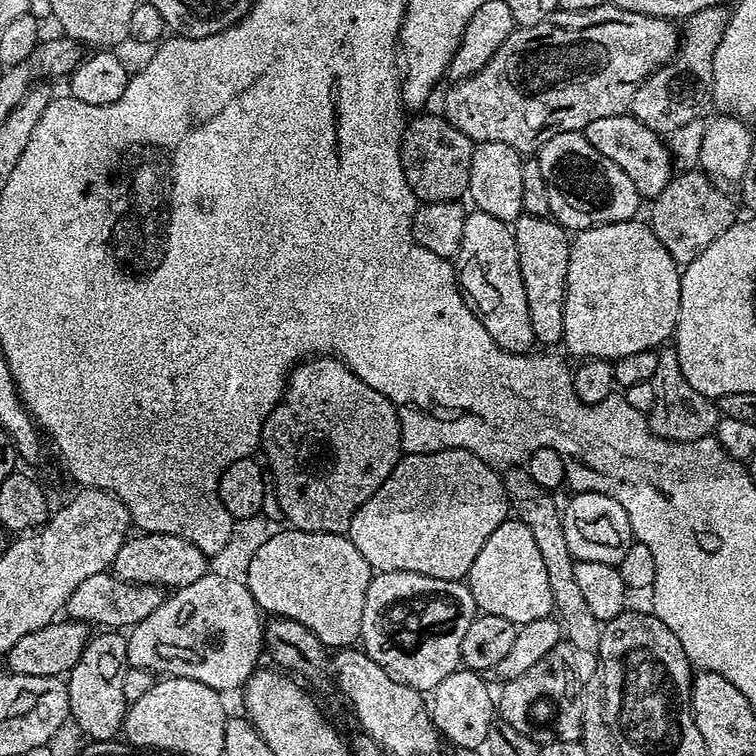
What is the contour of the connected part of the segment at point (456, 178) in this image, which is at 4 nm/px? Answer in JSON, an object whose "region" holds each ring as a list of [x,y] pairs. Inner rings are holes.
{"region":[[[426,113],[415,115],[418,117],[414,119],[411,117],[405,123],[403,134],[400,136],[399,160],[402,162],[406,182],[409,183],[410,190],[416,196],[417,201],[421,203],[459,201],[468,190],[474,142],[455,128],[443,115],[434,116]]]}

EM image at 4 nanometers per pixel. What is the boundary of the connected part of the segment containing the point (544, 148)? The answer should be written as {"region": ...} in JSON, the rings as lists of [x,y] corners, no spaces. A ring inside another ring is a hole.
{"region":[[[583,132],[554,134],[538,150],[542,178],[546,178],[546,190],[550,197],[548,211],[551,219],[565,230],[581,232],[587,228],[626,222],[637,215],[642,203],[640,192],[630,182],[626,170],[614,166],[606,154],[598,154]]]}

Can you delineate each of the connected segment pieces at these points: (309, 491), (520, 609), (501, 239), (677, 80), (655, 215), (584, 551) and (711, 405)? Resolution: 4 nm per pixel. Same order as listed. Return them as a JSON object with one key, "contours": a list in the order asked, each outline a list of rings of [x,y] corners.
{"contours":[[[[321,354],[311,357],[292,369],[288,382],[284,390],[284,395],[274,406],[274,410],[266,418],[264,429],[260,435],[260,448],[264,452],[263,459],[268,459],[267,467],[270,469],[270,480],[276,483],[276,504],[280,507],[279,515],[287,520],[291,527],[298,530],[306,530],[307,532],[339,532],[347,533],[350,522],[354,518],[356,511],[366,502],[366,498],[370,498],[378,490],[378,486],[382,486],[382,482],[386,482],[386,478],[390,478],[390,470],[394,470],[394,466],[399,462],[402,449],[400,446],[400,419],[396,413],[395,406],[390,402],[390,398],[386,398],[378,390],[374,390],[374,386],[366,386],[366,382],[362,382],[362,378],[358,378],[352,371],[344,365],[343,360],[332,354]]],[[[509,518],[486,538],[486,546],[478,550],[478,558],[474,558],[474,566],[470,566],[466,577],[470,594],[474,598],[477,609],[483,615],[506,618],[511,626],[529,624],[539,620],[547,620],[553,615],[550,582],[546,578],[546,566],[542,563],[542,554],[534,543],[534,534],[530,534],[530,526],[526,526],[519,518]]],[[[469,211],[462,231],[462,242],[454,257],[460,290],[470,310],[486,326],[486,334],[502,350],[528,354],[536,339],[530,326],[530,306],[526,306],[526,286],[518,266],[518,246],[512,233],[513,225],[491,214]]],[[[710,6],[706,10],[698,10],[698,14],[683,21],[680,46],[676,49],[675,56],[636,85],[630,109],[635,120],[650,126],[650,130],[655,132],[671,134],[697,119],[696,115],[699,114],[704,99],[707,96],[709,99],[712,92],[714,54],[722,42],[722,34],[726,34],[729,15],[727,7]]],[[[693,170],[684,172],[681,176],[680,173],[673,175],[665,188],[657,196],[651,197],[652,229],[658,242],[666,246],[670,258],[674,258],[677,265],[683,266],[694,262],[694,258],[698,258],[698,254],[702,254],[702,250],[706,250],[706,246],[710,246],[710,242],[718,238],[718,234],[722,234],[731,224],[736,223],[737,201],[732,201],[723,190],[725,191],[711,176]]],[[[578,492],[573,500],[563,505],[562,519],[566,546],[570,546],[573,560],[586,562],[606,562],[619,566],[626,558],[626,550],[634,543],[630,518],[614,498],[597,492]]],[[[675,351],[659,353],[658,366],[654,369],[654,378],[651,381],[656,387],[656,401],[646,415],[654,434],[674,442],[694,442],[715,433],[721,417],[717,401],[706,394],[698,394],[698,390],[694,390],[694,386],[686,382],[682,366],[678,366]]]]}

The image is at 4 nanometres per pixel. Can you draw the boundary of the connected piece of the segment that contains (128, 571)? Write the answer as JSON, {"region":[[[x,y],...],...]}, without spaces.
{"region":[[[161,532],[129,535],[124,541],[122,550],[118,550],[110,571],[113,576],[131,584],[157,584],[165,590],[188,586],[210,572],[209,557],[204,556],[202,550],[194,546],[194,542],[178,534]]]}

